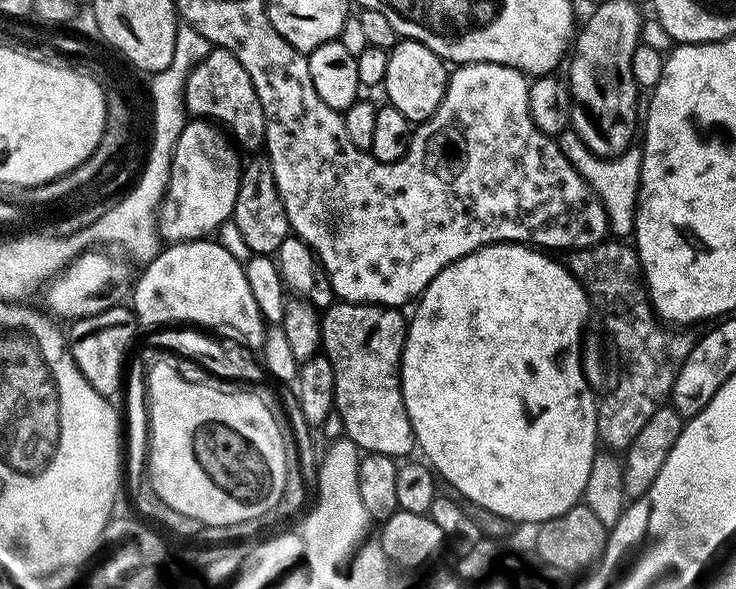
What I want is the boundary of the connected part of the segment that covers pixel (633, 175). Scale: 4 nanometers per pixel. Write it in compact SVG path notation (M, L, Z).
M565 130L560 133L558 143L562 154L574 166L580 177L587 182L592 194L600 199L604 214L608 219L608 230L613 237L628 238L633 235L636 226L636 209L640 194L640 157L641 153L629 150L615 158L595 156L584 145L583 135L579 131Z

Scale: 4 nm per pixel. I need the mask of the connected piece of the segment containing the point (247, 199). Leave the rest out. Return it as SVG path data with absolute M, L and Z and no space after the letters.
M252 154L243 165L238 186L238 198L232 211L236 232L244 239L244 244L252 254L272 256L279 253L282 242L290 235L288 219L278 186L274 182L274 170L267 155Z

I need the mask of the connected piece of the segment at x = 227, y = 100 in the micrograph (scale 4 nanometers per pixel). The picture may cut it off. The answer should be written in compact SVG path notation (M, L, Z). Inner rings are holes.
M213 47L208 57L189 73L186 96L190 98L193 117L211 118L219 122L231 133L241 149L256 150L259 144L261 147L265 143L262 102L258 102L254 82L250 74L246 74L246 66L242 66L242 62L238 62L230 50Z

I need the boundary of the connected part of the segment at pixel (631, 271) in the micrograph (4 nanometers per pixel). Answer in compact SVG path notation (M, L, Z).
M608 238L598 244L592 244L588 248L573 248L567 253L568 260L566 259L566 267L573 276L576 277L577 282L584 288L584 293L588 296L589 305L600 315L600 320L604 323L604 332L608 335L608 352L612 355L612 364L616 367L616 385L609 390L608 396L600 396L596 406L596 427L598 429L598 436L601 441L604 440L611 449L614 450L627 450L632 445L632 439L638 434L638 430L642 430L642 426L646 426L646 422L650 422L650 418L662 405L671 397L672 387L674 386L674 378L678 374L678 370L686 362L686 358L692 353L692 348L697 342L695 335L691 336L690 333L684 332L688 330L674 330L678 332L671 332L671 327L665 326L658 319L656 309L652 307L652 301L648 298L648 289L642 279L642 269L640 266L640 258L636 254L635 247L631 243L621 242L616 238Z

